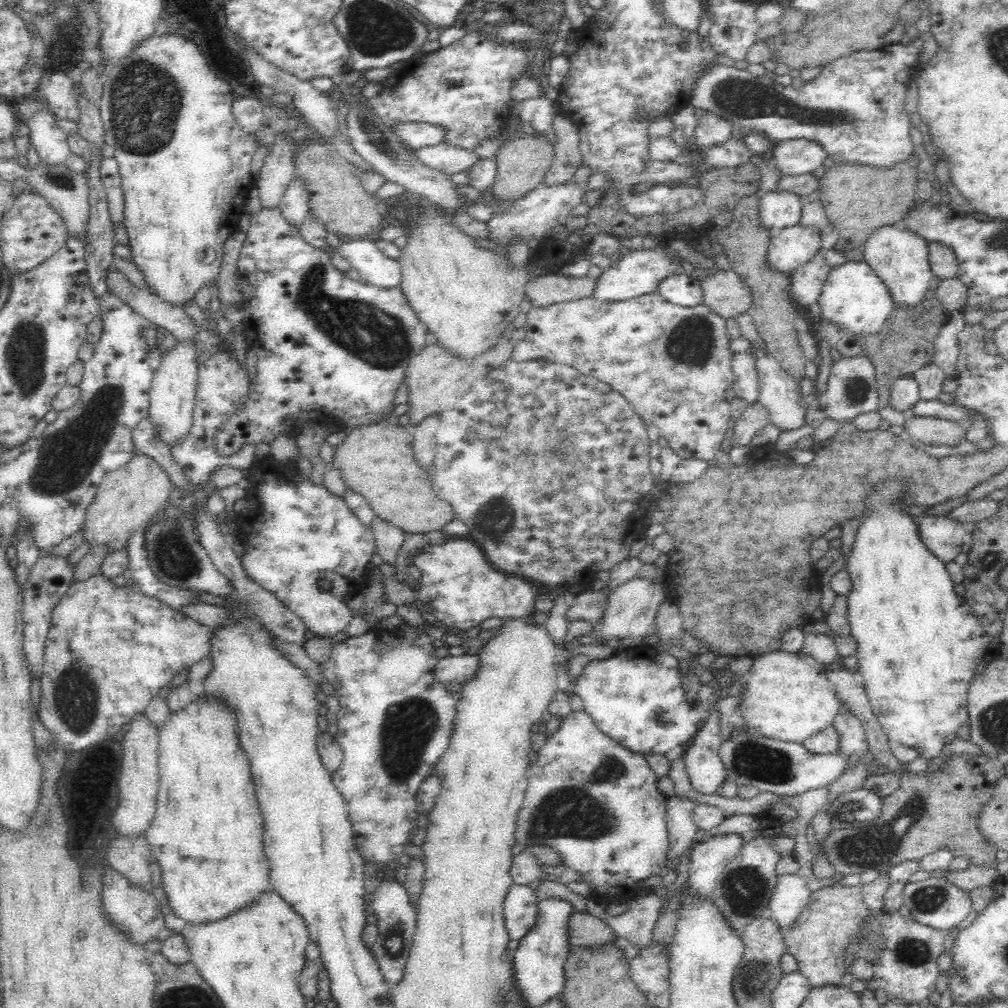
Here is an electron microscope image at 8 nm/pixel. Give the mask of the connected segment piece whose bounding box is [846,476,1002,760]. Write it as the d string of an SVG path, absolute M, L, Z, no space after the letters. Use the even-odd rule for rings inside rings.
M889 476L886 477L886 480L879 480L876 484L871 484L867 494L861 500L864 512L858 517L860 526L856 529L851 549L846 558L846 569L853 581L852 591L847 595L848 620L850 621L851 635L858 641L858 650L856 650L856 657L858 657L857 672L864 677L864 688L874 716L878 719L878 723L887 739L891 740L893 744L914 747L920 752L920 758L932 760L942 750L942 747L956 736L960 726L968 722L967 694L971 682L982 670L985 663L1001 653L1002 647L999 637L993 637L986 633L966 599L956 594L954 582L950 578L951 574L948 573L948 568L946 568L947 562L930 551L926 541L922 540L917 518L914 518L914 514L908 512L909 502L906 500L908 500L910 488L909 481L903 476Z

